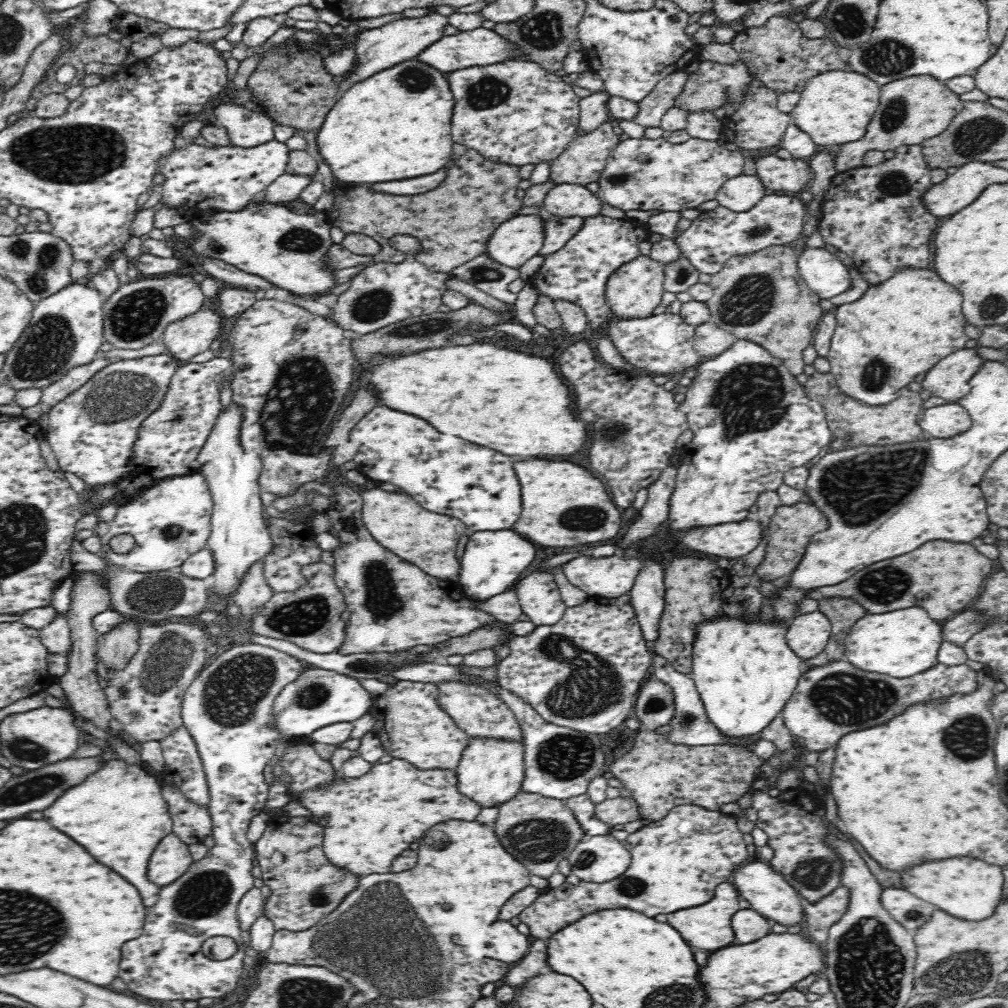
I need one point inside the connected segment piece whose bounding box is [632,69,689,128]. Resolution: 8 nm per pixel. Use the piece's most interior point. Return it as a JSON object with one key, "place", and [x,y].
{"place":[653,107]}

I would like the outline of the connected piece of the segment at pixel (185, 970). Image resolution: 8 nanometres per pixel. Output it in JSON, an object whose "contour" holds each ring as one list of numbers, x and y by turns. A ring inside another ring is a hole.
{"contour":[[243,640,241,644,234,644,231,648,226,649,222,654,218,654,213,659,211,664,208,664,206,668,203,668,198,676,186,687,183,702,182,702,182,720,183,724,186,725,190,735,194,737,202,764,204,765,204,771,206,771,207,785,209,788,209,801,207,807,211,814,211,821,213,822,213,833,215,844,209,848,208,854,203,859,196,860,188,872,183,876,180,876,178,880,170,882,170,885,164,885,160,887,158,902,154,906,148,908,148,914,146,914,146,926,144,926,144,934,138,938,138,940,132,940,132,942,126,942,126,946,122,946,122,964,120,964,120,978,128,984,128,988,144,998,152,998,152,1000,183,1000,185,1001,198,1001,201,998,212,998,215,1001,221,1000,227,992,231,992,238,984,238,978,242,974,242,959,246,954,249,953,248,948,244,945,242,939,242,931,240,931,240,922,238,920,238,907,242,898,250,891,255,888,255,878,252,874,252,869,256,866,255,861,255,847,248,841,246,832,248,832,248,826,250,826,250,820,254,816,258,816,260,812,266,807,266,800,269,793,269,785,264,779,264,768,266,764,271,763,275,760,274,752,278,750,278,744,281,742,281,736,278,731,271,726,271,708,276,698,276,695,293,680,298,678,298,675,304,671,308,666,304,662,295,658,288,653,282,652,276,648,270,646,264,646,256,643,245,643],[214,936,226,936,232,938,237,944,237,951,226,958,226,960,212,960,208,956,204,955,202,951,202,944,213,938]]}

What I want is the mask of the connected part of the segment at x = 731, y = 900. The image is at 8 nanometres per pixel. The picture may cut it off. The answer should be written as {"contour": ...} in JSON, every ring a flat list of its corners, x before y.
{"contour":[[724,882,716,888,716,896,712,898,712,902,706,902,704,906,694,906,690,910,678,910,668,916,670,926,674,926,686,944,694,946,694,948,702,948,702,950,718,950,724,946,730,946,730,942,734,942,736,934,732,930,732,914,740,909,739,891,732,882]]}

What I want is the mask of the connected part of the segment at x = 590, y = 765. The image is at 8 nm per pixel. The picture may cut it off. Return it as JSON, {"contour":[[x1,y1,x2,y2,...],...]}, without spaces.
{"contour":[[498,684,492,686,492,691,500,693,502,700,506,701,506,705,514,711,521,726,525,766,521,792,541,794,546,798,565,801,580,794,587,794,588,786,594,776,607,773,604,764,606,754,602,750,602,740,598,734,546,722,529,704,522,702]]}

